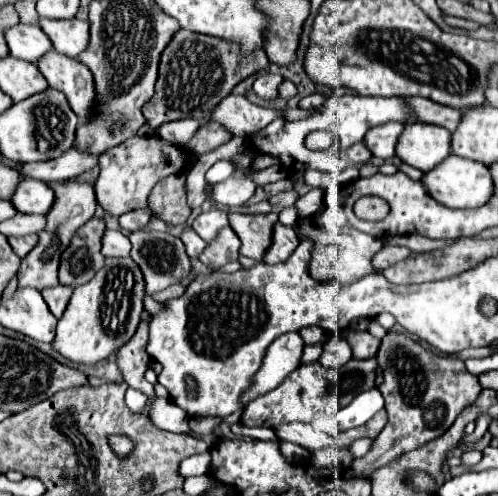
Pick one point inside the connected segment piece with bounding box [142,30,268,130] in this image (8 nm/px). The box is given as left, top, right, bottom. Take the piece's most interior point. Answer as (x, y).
(196, 73)

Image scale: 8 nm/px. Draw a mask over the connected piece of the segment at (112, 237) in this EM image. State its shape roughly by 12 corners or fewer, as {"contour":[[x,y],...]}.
{"contour":[[106,230],[104,256],[128,258],[132,244],[120,230]]}

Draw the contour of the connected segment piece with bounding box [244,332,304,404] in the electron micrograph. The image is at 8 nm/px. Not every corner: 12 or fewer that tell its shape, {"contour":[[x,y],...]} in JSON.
{"contour":[[298,332],[272,342],[244,404],[276,388],[302,362]]}

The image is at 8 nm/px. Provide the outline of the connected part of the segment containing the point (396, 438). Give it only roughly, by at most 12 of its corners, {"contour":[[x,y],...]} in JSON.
{"contour":[[388,332],[388,424],[356,476],[422,448],[482,392],[462,360]]}

